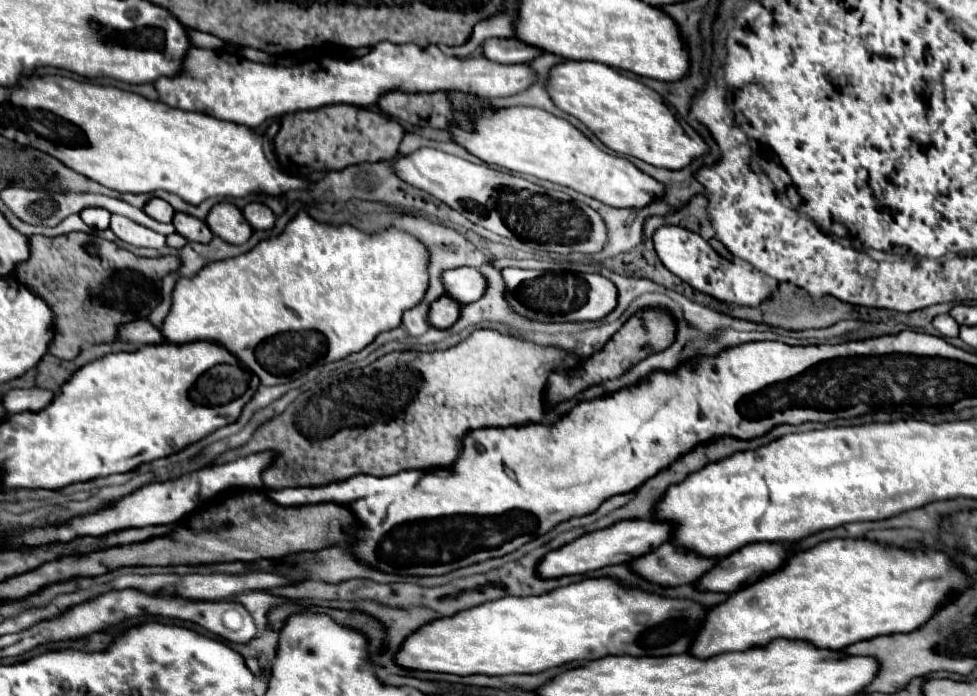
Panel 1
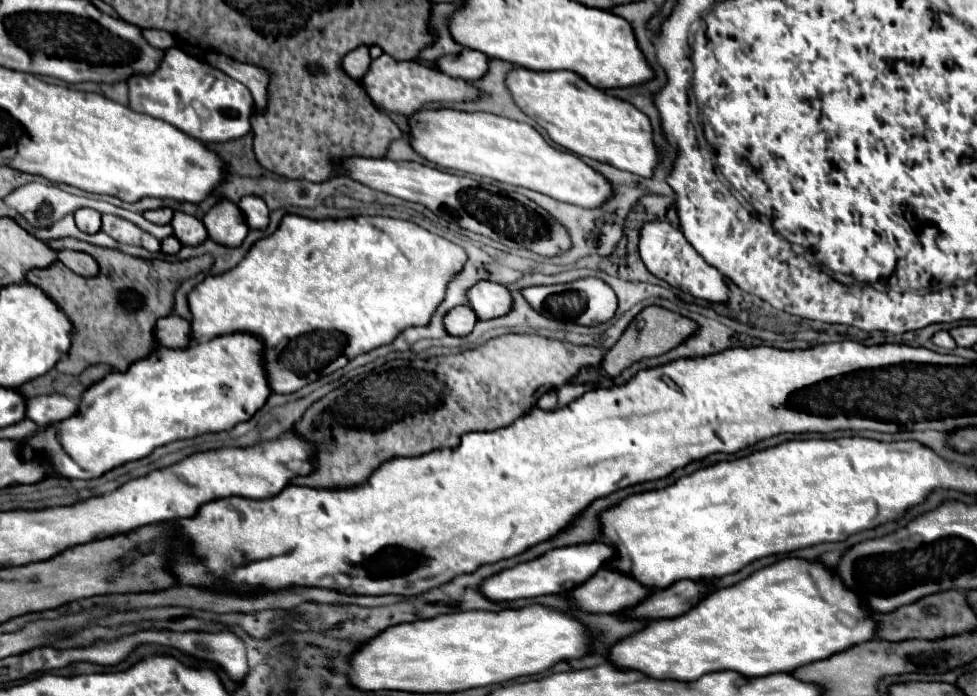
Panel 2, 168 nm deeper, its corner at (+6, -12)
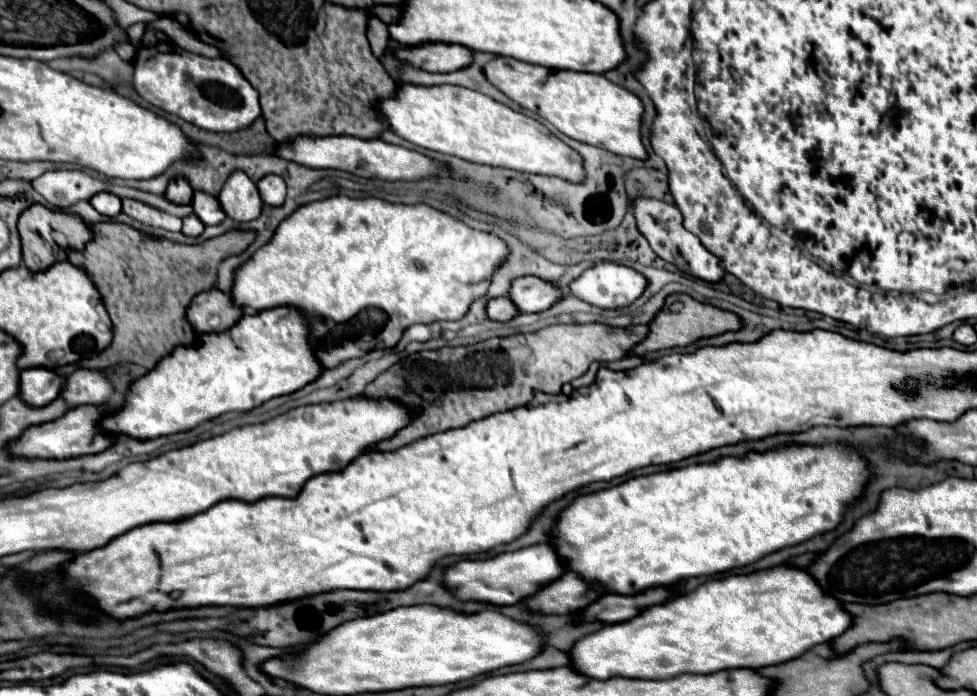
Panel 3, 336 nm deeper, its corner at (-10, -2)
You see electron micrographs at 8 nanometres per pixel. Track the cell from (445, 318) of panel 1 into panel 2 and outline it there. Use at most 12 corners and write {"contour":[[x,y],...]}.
{"contour":[[468,305],[444,315],[448,335],[468,335],[476,315]]}

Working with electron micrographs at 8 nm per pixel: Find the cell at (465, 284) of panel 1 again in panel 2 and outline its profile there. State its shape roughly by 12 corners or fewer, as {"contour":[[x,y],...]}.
{"contour":[[476,283],[468,307],[478,319],[510,311],[510,293],[500,283]]}

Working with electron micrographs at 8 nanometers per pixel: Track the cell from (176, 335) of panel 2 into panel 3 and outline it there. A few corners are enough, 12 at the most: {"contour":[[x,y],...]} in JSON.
{"contour":[[220,289],[194,297],[188,321],[196,331],[230,329],[244,315]]}

